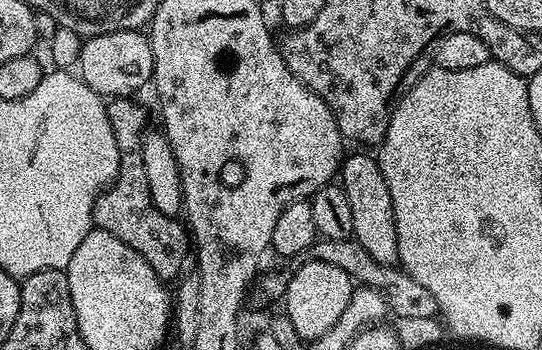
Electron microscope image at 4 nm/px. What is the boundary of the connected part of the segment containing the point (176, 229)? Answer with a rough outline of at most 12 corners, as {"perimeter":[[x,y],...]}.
{"perimeter":[[121,169],[96,198],[95,229],[130,244],[158,277],[190,262],[189,231]]}

